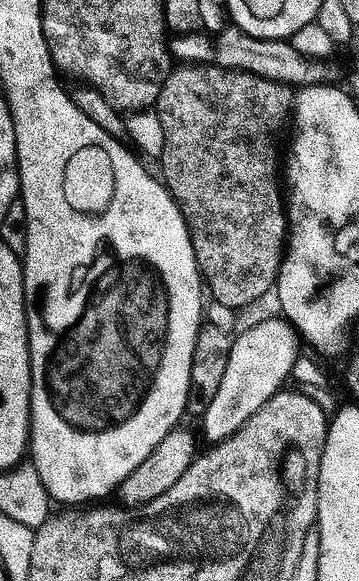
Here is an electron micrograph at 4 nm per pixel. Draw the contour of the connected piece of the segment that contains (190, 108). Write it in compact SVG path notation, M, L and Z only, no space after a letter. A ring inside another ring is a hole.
M179 65L172 70L165 81L165 89L157 104L157 113L161 117L161 125L165 129L165 149L161 166L163 166L162 182L167 184L168 191L175 198L175 203L182 211L187 228L191 231L191 240L195 256L199 262L199 271L205 280L205 291L211 295L227 311L239 311L242 307L251 307L259 303L267 294L276 290L279 281L279 270L283 267L283 257L289 246L289 211L285 206L285 191L281 186L281 159L279 163L279 146L283 143L283 134L287 131L287 123L292 122L297 95L284 83L269 81L245 71L230 71L209 65Z

